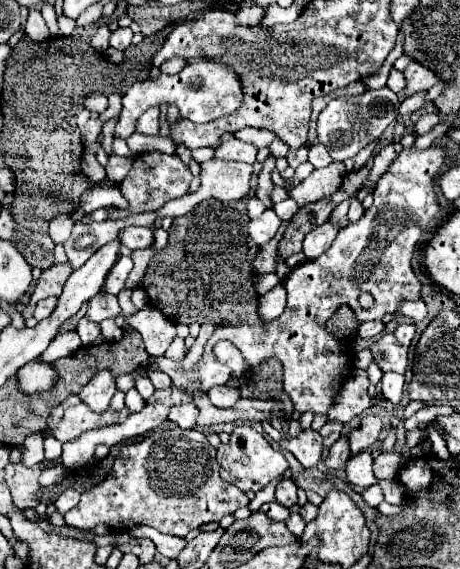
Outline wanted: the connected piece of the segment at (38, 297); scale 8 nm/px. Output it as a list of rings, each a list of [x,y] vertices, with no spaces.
[[[63,263],[63,265],[53,265],[49,269],[45,269],[35,285],[35,291],[31,295],[28,304],[22,312],[22,316],[27,319],[33,316],[33,309],[39,301],[47,299],[49,295],[59,295],[63,291],[63,285],[69,277],[69,273],[73,273],[71,265],[69,263]]]

